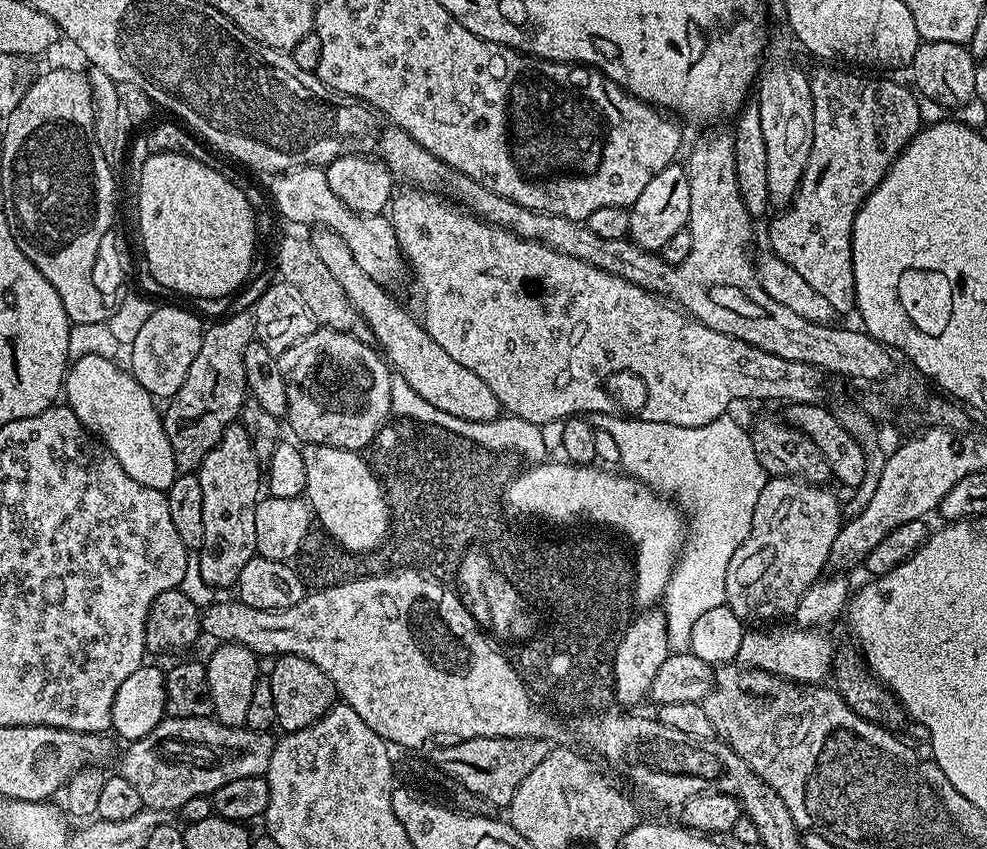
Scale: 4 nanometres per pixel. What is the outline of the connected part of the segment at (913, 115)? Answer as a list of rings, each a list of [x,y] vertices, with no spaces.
[[[820,66],[820,69],[810,76],[810,87],[812,90],[812,109],[814,110],[814,142],[810,146],[810,158],[806,162],[806,170],[802,174],[802,182],[800,189],[796,191],[790,203],[783,209],[784,212],[772,225],[768,228],[768,240],[772,243],[771,251],[778,258],[782,258],[782,262],[786,262],[790,266],[794,266],[794,270],[798,270],[798,274],[802,274],[802,278],[806,278],[809,286],[814,286],[814,290],[818,290],[818,294],[822,294],[822,298],[826,298],[826,302],[830,302],[830,306],[834,306],[837,314],[844,312],[852,312],[856,306],[856,291],[854,290],[854,266],[852,265],[852,231],[854,230],[855,218],[858,210],[866,202],[868,195],[875,190],[882,182],[885,174],[890,170],[892,163],[900,157],[900,151],[910,143],[922,127],[920,118],[920,102],[921,97],[907,83],[899,84],[896,80],[875,80],[875,75],[864,74],[868,76],[855,76],[852,70],[844,70],[848,72],[831,72],[831,67]]]

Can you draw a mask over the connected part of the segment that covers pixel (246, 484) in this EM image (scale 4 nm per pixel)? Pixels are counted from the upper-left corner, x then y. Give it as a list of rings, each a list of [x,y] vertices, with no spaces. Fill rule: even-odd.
[[[233,422],[224,431],[224,437],[217,442],[214,450],[210,450],[210,454],[206,454],[200,464],[198,475],[202,482],[202,546],[198,549],[202,578],[206,578],[213,590],[231,589],[242,574],[242,566],[246,566],[246,562],[257,555],[254,514],[256,505],[262,499],[262,461],[254,454],[254,446],[243,423]]]

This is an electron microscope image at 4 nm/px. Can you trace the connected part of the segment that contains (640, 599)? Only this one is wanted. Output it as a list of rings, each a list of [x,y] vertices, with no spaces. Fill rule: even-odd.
[[[535,468],[521,480],[509,481],[503,499],[516,508],[532,508],[532,512],[556,516],[556,520],[572,520],[572,516],[608,520],[619,535],[629,539],[634,553],[635,603],[644,604],[640,606],[661,603],[686,539],[685,513],[669,497],[616,470],[600,476],[598,470],[584,468]]]

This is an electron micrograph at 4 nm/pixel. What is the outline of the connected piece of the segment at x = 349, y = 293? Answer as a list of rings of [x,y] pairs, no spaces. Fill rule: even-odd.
[[[313,227],[310,239],[314,250],[318,250],[318,258],[330,269],[330,275],[334,282],[346,290],[346,298],[358,310],[358,314],[366,322],[371,339],[378,345],[379,351],[386,357],[389,365],[394,369],[395,375],[406,378],[414,388],[415,393],[431,405],[437,407],[446,414],[452,414],[455,418],[468,419],[470,422],[490,423],[502,416],[502,409],[498,398],[494,398],[494,390],[474,374],[474,370],[466,370],[430,334],[426,334],[423,324],[415,315],[412,316],[392,297],[393,293],[384,288],[374,278],[370,278],[354,262],[354,254],[350,254],[350,246],[334,234],[329,228]]]

